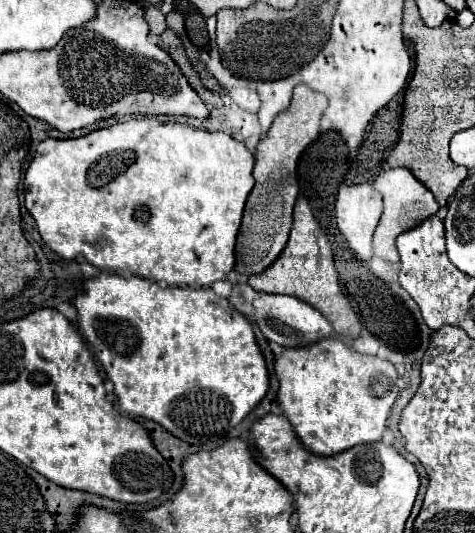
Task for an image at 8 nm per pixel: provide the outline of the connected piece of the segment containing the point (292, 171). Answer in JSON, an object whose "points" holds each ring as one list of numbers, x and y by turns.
{"points":[[296,85,290,107,274,119,268,135,258,143,256,165,254,165,256,185,248,195,242,227,238,233,236,271,240,275,250,277,266,271,282,253,292,227,292,207,298,191,296,163,306,145,310,145,318,137,320,117,326,107,328,101,326,97,322,97,322,93,306,89,306,85]]}

